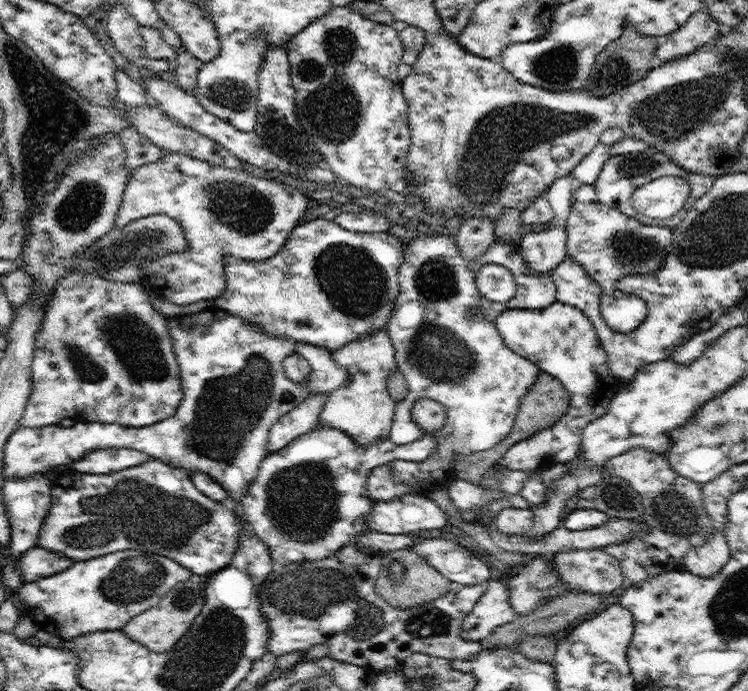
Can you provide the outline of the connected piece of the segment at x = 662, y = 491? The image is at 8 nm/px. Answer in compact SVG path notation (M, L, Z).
M643 448L632 449L611 458L603 464L603 470L607 474L611 474L612 477L623 478L628 484L631 484L640 495L644 507L644 514L641 518L647 526L647 533L632 537L629 541L611 544L603 548L620 561L623 574L633 583L681 569L696 576L703 576L703 578L715 576L722 570L722 567L728 562L730 547L722 529L717 528L715 523L710 520L710 516L706 514L701 485L675 472L664 454L661 455Z

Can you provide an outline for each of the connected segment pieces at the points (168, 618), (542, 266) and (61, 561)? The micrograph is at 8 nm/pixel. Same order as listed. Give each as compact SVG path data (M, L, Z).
M190 581L178 583L161 599L158 605L147 608L138 616L130 619L121 630L132 640L143 644L152 652L168 653L169 650L188 632L192 621L200 614L205 603L205 592L198 584Z
M553 226L544 231L523 232L521 250L530 271L550 273L558 267L567 256L567 232L564 227Z
M39 546L34 548L30 547L16 561L17 568L21 571L26 583L31 583L35 580L52 576L57 572L62 572L74 563L74 560L67 558L61 552L46 550Z

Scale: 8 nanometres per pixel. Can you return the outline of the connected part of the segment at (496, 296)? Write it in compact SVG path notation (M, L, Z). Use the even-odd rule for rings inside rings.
M493 263L479 268L476 285L481 296L496 303L514 298L517 287L512 272L506 266Z

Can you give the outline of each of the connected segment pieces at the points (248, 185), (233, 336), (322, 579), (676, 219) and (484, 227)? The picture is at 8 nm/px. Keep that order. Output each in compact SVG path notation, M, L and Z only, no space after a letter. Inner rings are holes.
M168 152L163 153L162 158L141 164L130 172L114 225L121 227L131 220L138 220L154 213L167 214L180 223L184 238L188 241L188 249L182 253L146 260L142 265L142 277L138 280L140 284L143 282L146 285L149 293L160 294L162 298L178 306L186 306L200 300L216 300L222 294L226 288L224 257L232 255L238 259L266 260L278 255L290 233L303 221L306 210L309 210L308 198L290 185L274 179L253 176L239 168L230 169L223 164L198 160L183 152Z
M210 307L197 314L170 317L167 325L174 354L179 364L181 389L183 390L180 406L170 418L140 428L126 427L120 423L86 422L80 424L77 421L68 428L62 428L59 424L38 428L18 424L4 449L4 479L27 479L36 473L47 474L57 468L65 469L68 464L76 462L85 454L101 448L131 448L145 452L151 458L157 458L164 464L183 468L190 475L195 472L204 472L226 489L231 502L240 501L258 474L261 460L267 457L270 427L302 403L311 392L329 394L350 380L348 371L344 371L335 363L332 352L329 350L303 342L295 342L285 336L268 336L261 331L259 326L218 308ZM291 354L305 358L312 369L308 382L304 386L294 384L284 373L283 360Z
M350 542L324 560L290 564L273 561L273 571L257 592L261 600L261 611L267 618L271 634L267 651L274 656L283 656L288 652L294 653L295 650L305 652L316 644L325 644L330 658L378 672L402 669L405 660L416 652L422 652L430 657L440 657L445 661L470 660L483 649L481 641L466 640L462 636L461 628L466 615L472 612L474 605L485 593L489 581L474 586L451 582L444 596L414 605L412 608L396 608L374 592L375 582L380 574L381 558L382 552L379 550Z
M652 150L649 152L636 152L630 154L614 154L607 159L602 167L601 173L599 174L599 177L594 185L595 193L597 194L598 200L602 204L608 205L610 208L621 210L624 214L627 214L632 218L638 219L646 224L650 224L652 219L636 212L636 209L631 205L631 196L632 193L643 184L652 182L652 180L656 180L662 176L680 176L685 178L691 186L691 193L689 194L686 204L682 207L682 210L679 210L670 218L655 220L658 226L668 226L671 228L675 227L677 224L680 224L682 220L684 220L686 212L691 210L694 203L699 198L702 198L702 196L707 194L716 180L716 177L711 174L690 172L689 170L678 166L667 154L660 151Z
M471 216L462 220L458 235L455 236L458 251L464 259L478 259L482 257L490 245L497 240L494 234L496 221L489 218L476 218Z

